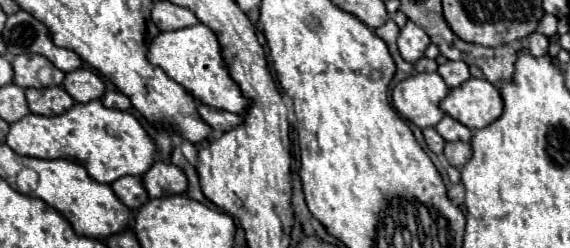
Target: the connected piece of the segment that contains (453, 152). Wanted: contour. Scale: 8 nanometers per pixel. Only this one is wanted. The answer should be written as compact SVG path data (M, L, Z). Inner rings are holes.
M460 141L446 143L444 155L452 167L462 167L472 157L472 147L470 147L470 143L460 143Z

